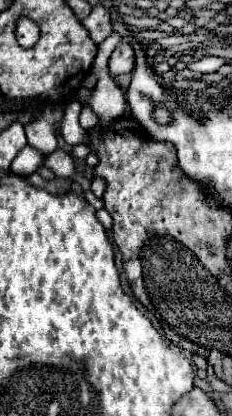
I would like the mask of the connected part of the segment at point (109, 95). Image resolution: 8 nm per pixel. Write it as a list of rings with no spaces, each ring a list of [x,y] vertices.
[[[114,32],[98,46],[98,56],[92,66],[92,72],[98,76],[98,84],[96,84],[92,96],[81,102],[90,106],[100,116],[100,126],[98,126],[100,134],[106,130],[106,126],[110,126],[110,122],[114,118],[120,118],[124,114],[124,104],[126,104],[124,94],[108,74],[108,58],[114,52],[114,48],[120,44],[120,40],[122,40],[122,36],[118,36],[118,32]]]

